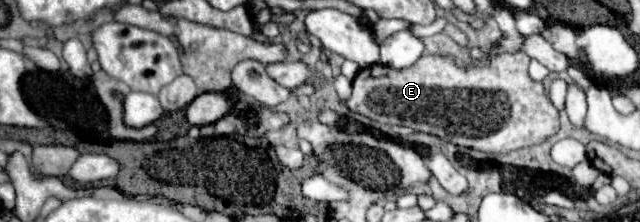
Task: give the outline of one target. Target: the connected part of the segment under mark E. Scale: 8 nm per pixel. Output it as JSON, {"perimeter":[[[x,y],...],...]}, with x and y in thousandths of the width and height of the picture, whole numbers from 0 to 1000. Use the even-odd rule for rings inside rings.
{"perimeter":[[[811,234],[786,243],[755,297],[714,297],[698,252],[658,252],[645,297],[636,306],[608,306],[598,288],[586,288],[558,324],[558,342],[552,351],[548,441],[533,450],[533,468],[539,468],[548,505],[567,514],[598,559],[636,568],[648,595],[673,604],[748,685],[792,694],[798,676],[845,649],[873,586],[873,514],[855,441],[852,387],[845,369],[833,369],[823,333],[827,270],[830,261],[823,243]]]}

